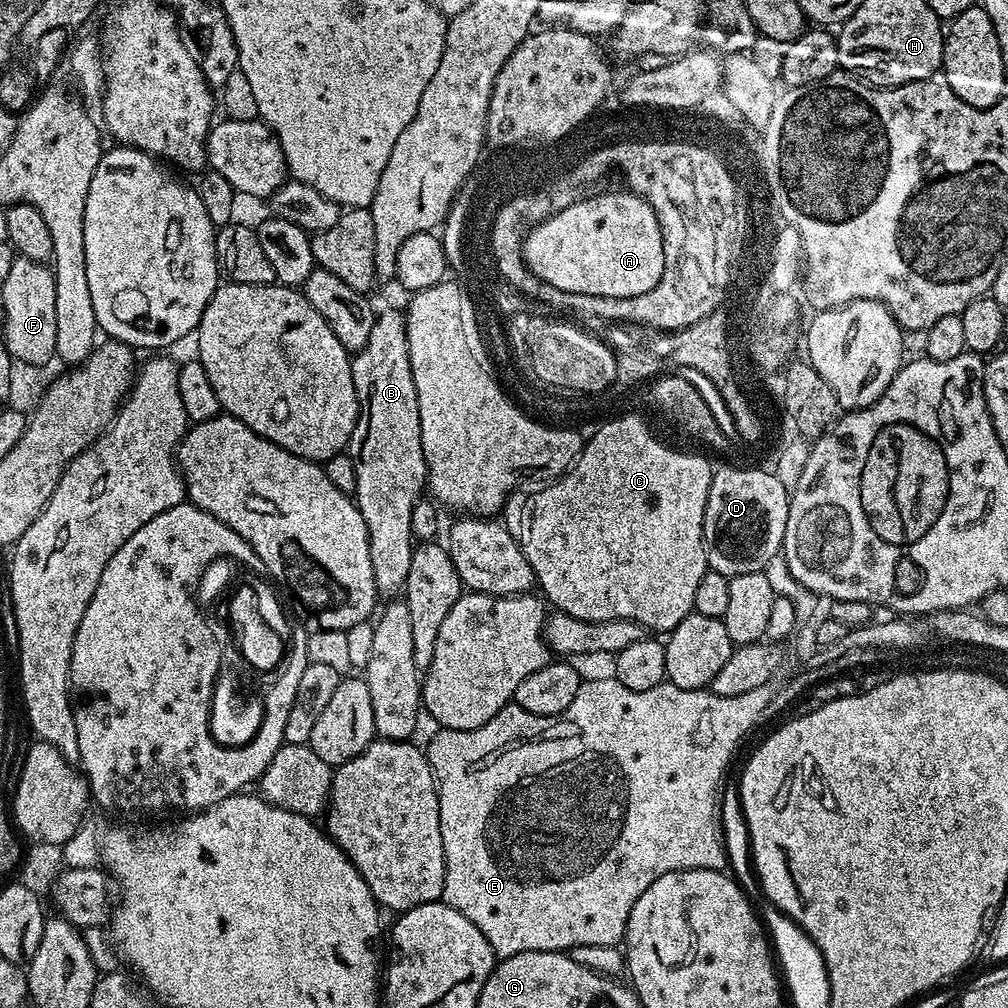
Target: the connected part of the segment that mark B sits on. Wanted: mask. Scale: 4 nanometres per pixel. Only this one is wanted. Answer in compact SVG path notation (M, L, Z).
M381 311L379 315L377 315L376 321L374 322L374 330L370 330L370 340L366 342L366 346L362 346L360 352L352 356L352 377L354 378L354 390L358 394L358 402L360 403L360 417L356 420L352 440L347 447L347 451L354 454L354 459L356 461L356 490L354 499L358 510L362 514L362 522L366 522L366 534L370 540L370 562L374 566L376 595L380 598L396 598L403 593L404 583L410 574L410 558L412 557L412 549L414 547L414 537L410 530L410 514L414 510L414 506L422 499L422 493L425 491L428 482L428 467L426 466L426 458L422 454L422 434L420 433L420 419L418 418L418 402L420 401L420 396L416 393L414 374L410 370L406 316L403 311Z

